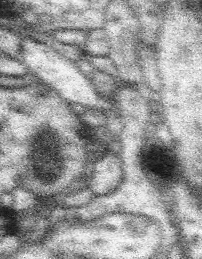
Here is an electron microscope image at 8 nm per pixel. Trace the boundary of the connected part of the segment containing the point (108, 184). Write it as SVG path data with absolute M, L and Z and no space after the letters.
M107 151L101 160L91 165L88 172L88 188L94 197L106 197L115 191L123 180L123 166L120 154Z

